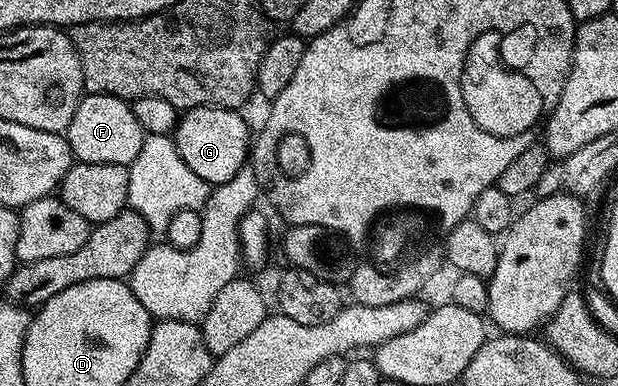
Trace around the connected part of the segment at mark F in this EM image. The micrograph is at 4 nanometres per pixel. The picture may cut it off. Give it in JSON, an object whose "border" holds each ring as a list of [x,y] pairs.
{"border":[[[87,93],[80,97],[77,111],[73,111],[73,119],[69,119],[65,136],[75,161],[129,166],[133,159],[137,159],[145,134],[141,123],[137,123],[137,115],[133,115],[131,105],[124,98]]]}

